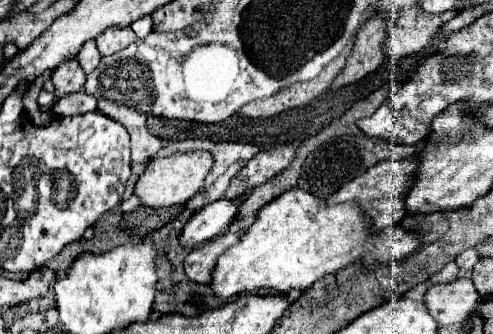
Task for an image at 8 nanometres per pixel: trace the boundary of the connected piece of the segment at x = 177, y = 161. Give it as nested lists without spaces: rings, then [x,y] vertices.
[[[185,151],[185,153],[173,153],[163,159],[153,159],[143,171],[143,175],[139,177],[135,195],[139,195],[141,205],[153,207],[153,209],[183,205],[203,189],[203,181],[211,171],[213,161],[215,157],[209,151]]]

